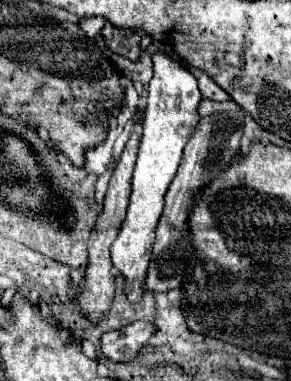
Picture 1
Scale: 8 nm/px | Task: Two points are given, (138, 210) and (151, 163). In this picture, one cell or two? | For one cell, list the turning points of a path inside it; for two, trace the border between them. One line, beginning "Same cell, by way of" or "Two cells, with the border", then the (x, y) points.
Same cell, by way of (144, 204)

